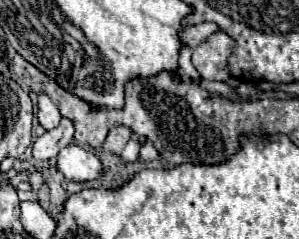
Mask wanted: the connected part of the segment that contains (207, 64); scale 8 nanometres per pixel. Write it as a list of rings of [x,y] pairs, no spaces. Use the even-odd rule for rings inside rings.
[[[212,34],[192,52],[192,64],[206,80],[228,80],[228,54],[232,52],[232,38],[226,34]]]

